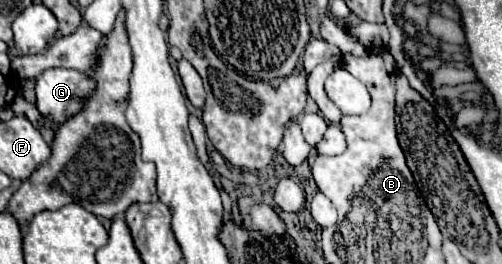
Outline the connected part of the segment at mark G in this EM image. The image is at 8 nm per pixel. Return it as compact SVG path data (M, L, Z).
M66 68L46 70L36 78L36 106L50 124L60 124L70 116L78 114L82 110L82 100L86 100L94 90L96 90L96 82L88 78L84 72L66 70Z

